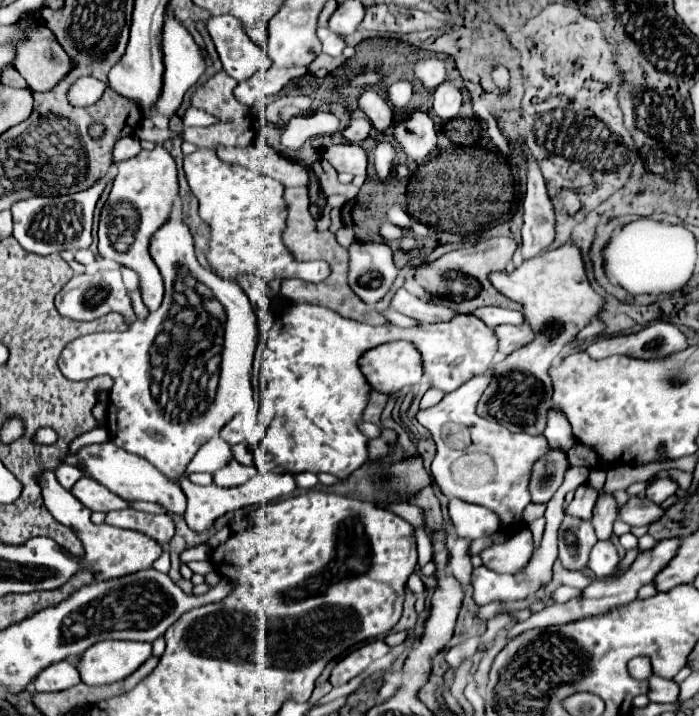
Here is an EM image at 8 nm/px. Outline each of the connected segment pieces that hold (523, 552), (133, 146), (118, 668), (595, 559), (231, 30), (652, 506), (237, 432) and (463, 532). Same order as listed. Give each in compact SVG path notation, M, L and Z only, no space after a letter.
M522 527L514 535L508 537L502 545L492 545L480 553L482 563L498 573L514 573L526 567L530 555L534 551L532 533L528 527Z
M124 137L124 139L120 139L118 143L116 143L116 147L114 147L114 163L116 161L122 161L122 159L130 159L130 157L134 157L134 155L138 155L140 153L140 139L138 137Z
M100 641L80 655L76 669L86 685L108 685L134 673L150 655L150 643Z
M598 541L598 543L592 547L592 551L590 551L588 567L590 567L596 575L604 577L604 575L608 575L608 573L612 573L612 571L616 569L618 561L620 561L620 557L618 557L618 553L616 553L616 547L614 547L610 541Z
M231 15L212 17L207 23L207 30L216 45L224 71L232 75L236 81L246 81L260 69L268 69L272 63L264 49L256 47L248 35L244 35L244 27L240 27L238 19Z
M630 497L628 503L624 503L618 511L618 519L628 525L650 525L652 521L660 519L664 509L650 499Z
M238 417L224 425L224 429L220 431L220 437L222 437L226 443L230 443L230 445L238 445L238 443L242 443L242 441L244 441L242 423L238 421Z
M450 499L448 511L460 539L472 541L478 537L490 537L498 531L504 531L504 525L496 517L496 513L488 511L486 507L472 505L460 499Z

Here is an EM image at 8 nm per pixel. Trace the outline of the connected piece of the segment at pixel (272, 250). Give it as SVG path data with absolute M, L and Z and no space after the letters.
M198 149L192 155L184 157L184 171L192 193L198 197L200 203L200 217L212 227L212 239L208 245L208 261L216 275L224 279L234 279L238 273L256 273L266 283L272 279L286 279L286 277L300 277L304 281L318 283L328 277L330 269L328 263L298 263L290 255L290 251L282 245L282 231L286 221L286 205L282 199L282 185L260 171L244 169L238 163L224 163L218 159L216 151L212 149Z

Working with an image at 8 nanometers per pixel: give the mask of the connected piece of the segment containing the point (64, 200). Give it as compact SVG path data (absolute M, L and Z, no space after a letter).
M104 181L96 183L88 191L80 191L74 195L60 197L32 197L12 205L14 217L14 239L22 245L22 249L36 255L60 253L64 249L84 249L92 243L92 213L96 201L104 189Z

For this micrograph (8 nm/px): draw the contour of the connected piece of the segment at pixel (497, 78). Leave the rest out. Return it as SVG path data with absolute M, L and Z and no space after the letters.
M496 65L496 67L492 69L492 79L494 79L494 83L496 83L496 87L500 89L502 95L508 93L508 89L510 89L510 75L508 75L508 69L506 69L506 67Z

